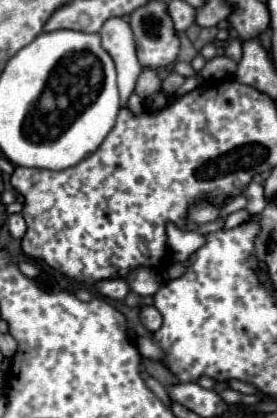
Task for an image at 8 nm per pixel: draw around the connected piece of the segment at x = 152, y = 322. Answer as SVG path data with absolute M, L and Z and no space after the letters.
M146 305L140 309L140 321L148 331L158 331L162 325L162 315L154 305Z

